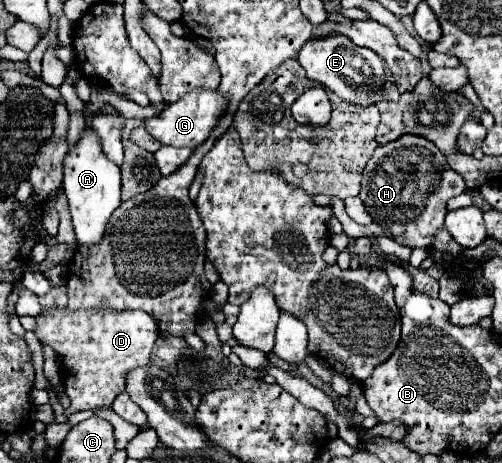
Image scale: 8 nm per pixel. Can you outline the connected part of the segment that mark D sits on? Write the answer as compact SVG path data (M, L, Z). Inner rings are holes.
M69 308L45 312L37 316L37 328L35 336L51 346L57 356L63 362L65 368L65 392L71 398L71 406L64 414L69 417L77 410L93 410L99 406L111 406L113 400L123 392L125 388L125 372L145 366L151 356L151 348L155 340L159 338L160 332L157 323L149 314L135 310L135 312L111 312L111 310L79 310L71 312Z

